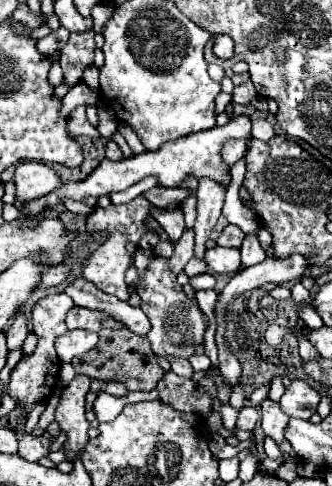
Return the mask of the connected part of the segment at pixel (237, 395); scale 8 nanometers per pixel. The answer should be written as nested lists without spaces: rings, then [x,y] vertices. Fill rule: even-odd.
[[[239,381],[239,385],[237,387],[233,387],[233,391],[231,391],[231,399],[229,399],[229,405],[233,405],[233,409],[243,409],[245,407],[245,401],[247,401],[247,395],[245,395],[245,391],[243,391],[243,385],[241,385],[241,381]]]

